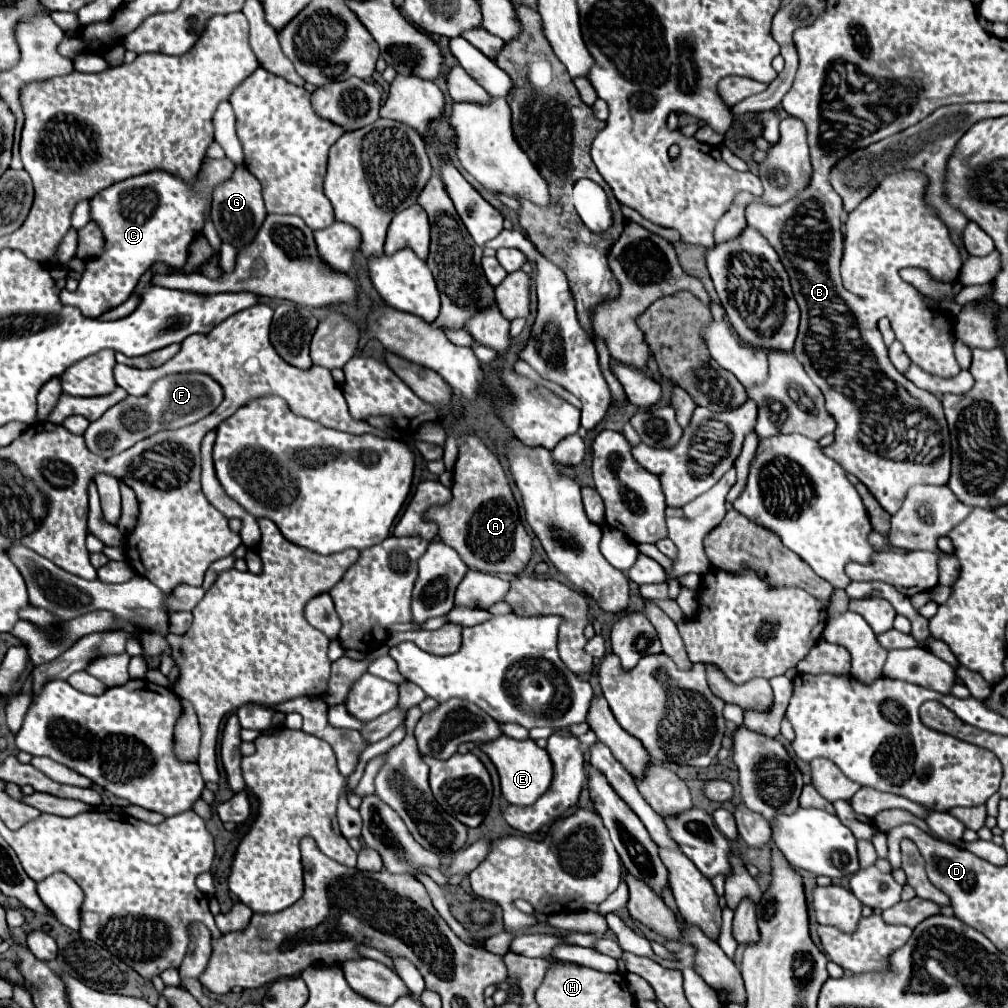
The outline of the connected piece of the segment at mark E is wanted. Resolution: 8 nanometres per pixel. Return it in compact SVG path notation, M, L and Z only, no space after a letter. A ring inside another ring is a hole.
M499 735L497 739L481 743L479 747L483 753L489 755L493 765L497 767L501 777L501 791L509 803L521 807L531 805L549 789L549 783L553 779L553 765L547 751L537 747L533 739L513 739L507 735Z

